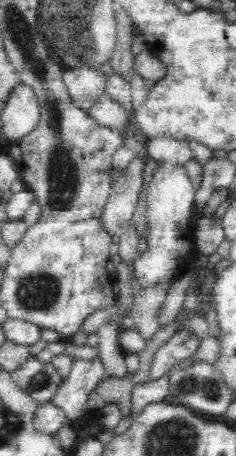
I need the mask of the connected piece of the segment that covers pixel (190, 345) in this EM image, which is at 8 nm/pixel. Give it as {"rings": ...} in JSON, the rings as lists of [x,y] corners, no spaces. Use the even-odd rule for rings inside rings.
{"rings":[[[179,331],[163,345],[149,364],[149,374],[145,381],[154,381],[161,378],[165,372],[171,370],[172,365],[193,355],[200,342],[198,337]]]}

